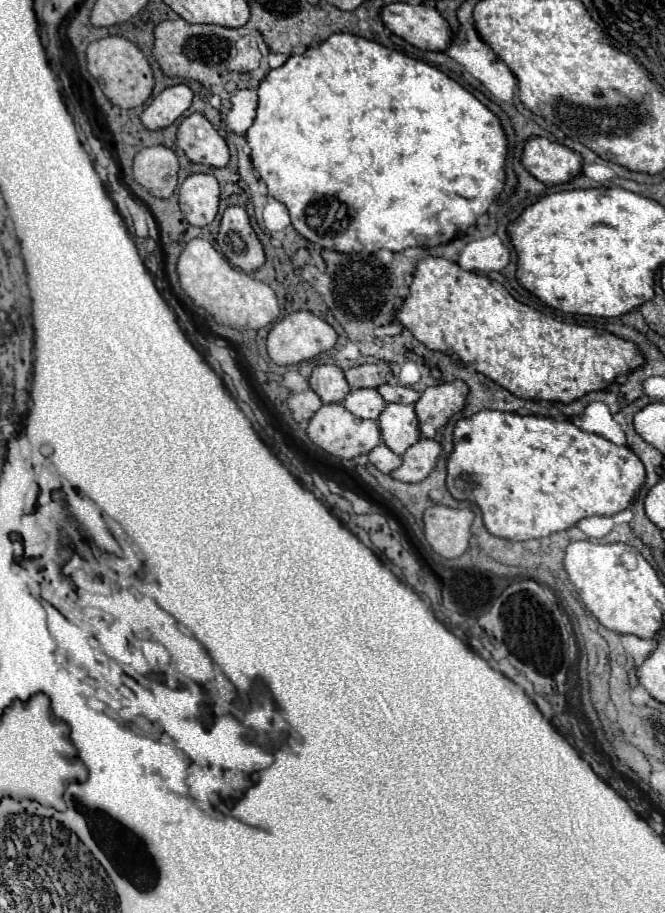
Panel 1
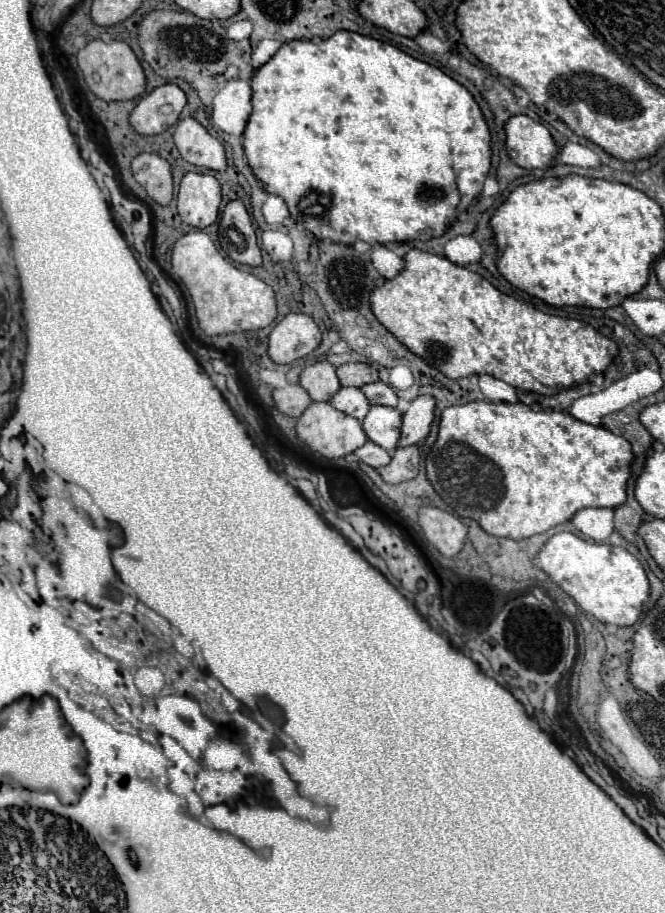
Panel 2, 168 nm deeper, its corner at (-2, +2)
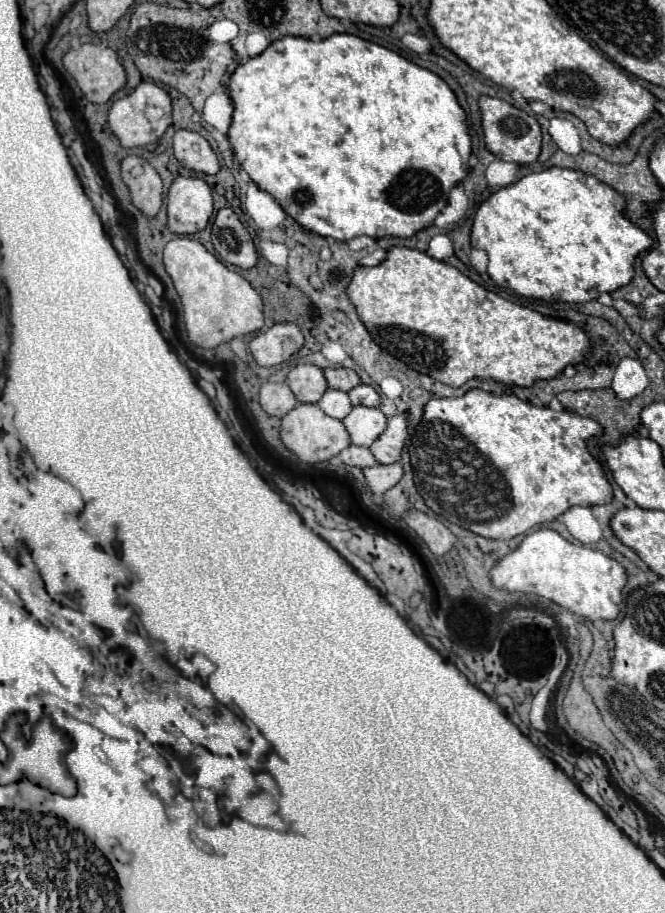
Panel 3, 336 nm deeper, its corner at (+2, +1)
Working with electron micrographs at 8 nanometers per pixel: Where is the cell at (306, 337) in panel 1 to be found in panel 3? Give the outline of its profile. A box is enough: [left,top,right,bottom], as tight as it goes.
[250,323,304,367]

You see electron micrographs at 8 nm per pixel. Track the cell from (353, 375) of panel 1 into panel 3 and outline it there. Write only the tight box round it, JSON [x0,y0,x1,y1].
[324,367,360,391]

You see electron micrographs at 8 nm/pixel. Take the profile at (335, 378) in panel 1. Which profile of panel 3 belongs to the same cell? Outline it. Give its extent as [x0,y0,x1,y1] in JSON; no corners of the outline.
[288,365,328,403]

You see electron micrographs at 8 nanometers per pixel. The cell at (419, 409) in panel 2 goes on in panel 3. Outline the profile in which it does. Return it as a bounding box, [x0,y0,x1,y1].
[370,413,408,465]

